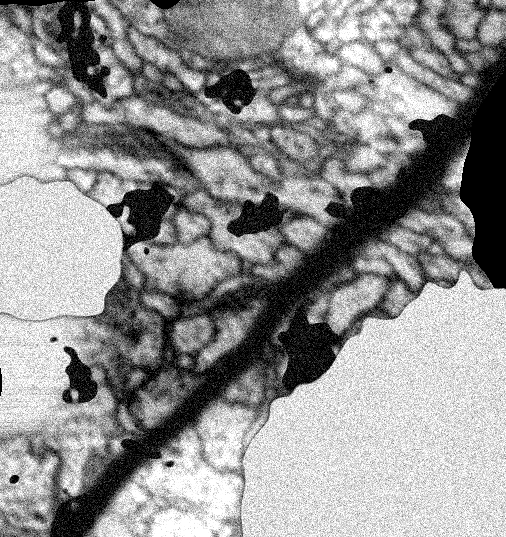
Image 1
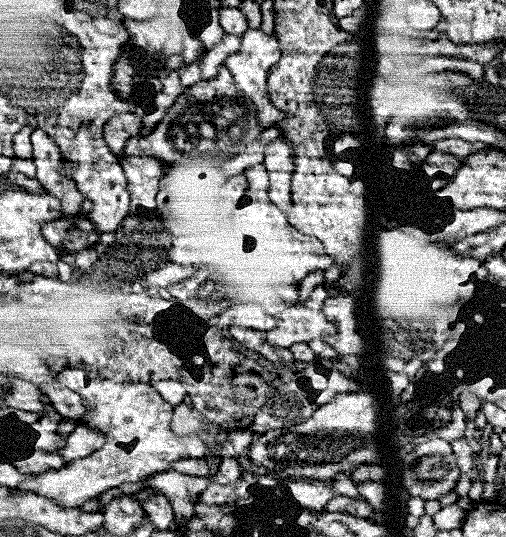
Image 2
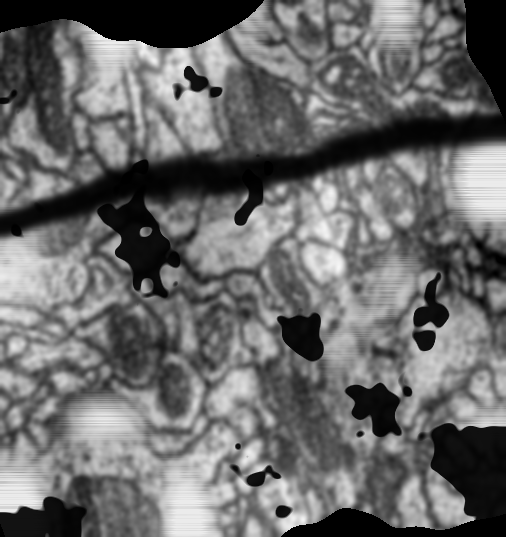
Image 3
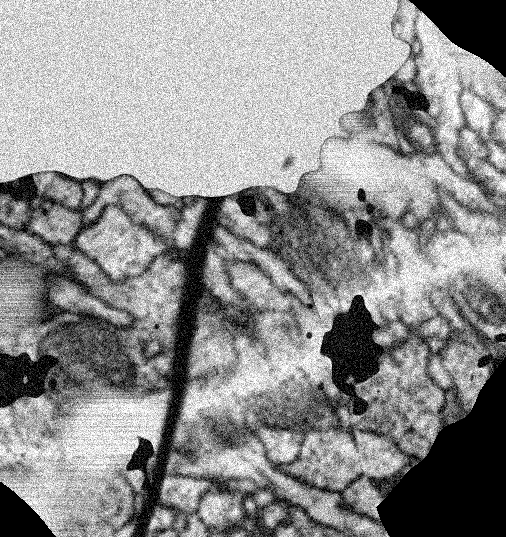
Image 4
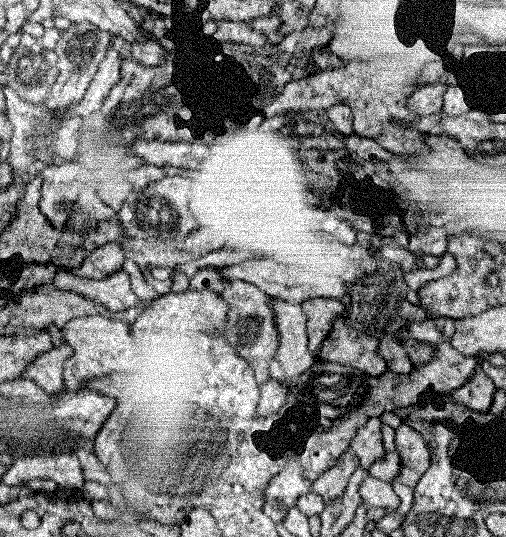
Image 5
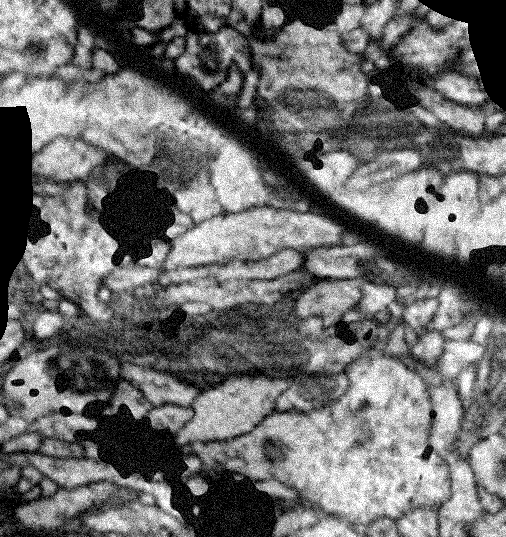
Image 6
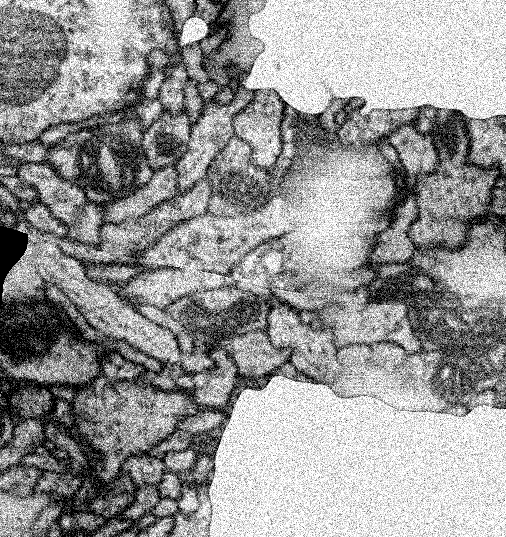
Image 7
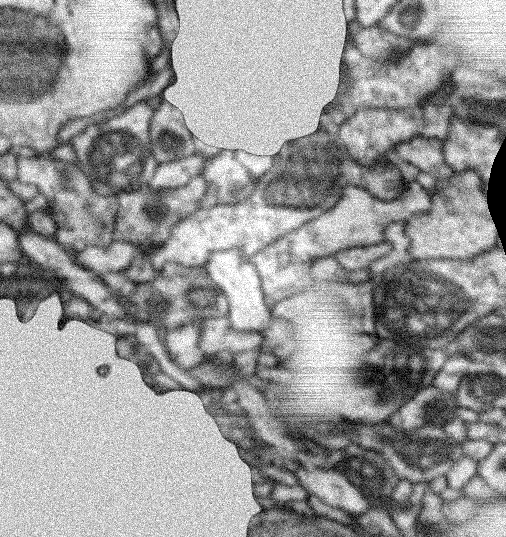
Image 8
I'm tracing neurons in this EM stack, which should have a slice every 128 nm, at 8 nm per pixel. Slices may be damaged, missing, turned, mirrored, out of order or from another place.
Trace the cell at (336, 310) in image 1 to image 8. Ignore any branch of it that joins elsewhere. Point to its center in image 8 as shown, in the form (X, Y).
(171, 174)

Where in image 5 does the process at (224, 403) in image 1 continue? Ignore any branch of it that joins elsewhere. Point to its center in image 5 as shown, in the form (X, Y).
(249, 328)

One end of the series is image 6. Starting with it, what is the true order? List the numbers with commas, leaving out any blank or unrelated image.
6, 4, 5, 2, 3, 8, 7, 1

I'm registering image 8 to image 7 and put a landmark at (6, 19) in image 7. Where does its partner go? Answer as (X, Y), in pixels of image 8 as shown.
(9, 17)

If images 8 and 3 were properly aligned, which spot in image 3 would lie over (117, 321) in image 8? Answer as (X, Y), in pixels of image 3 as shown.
(335, 343)

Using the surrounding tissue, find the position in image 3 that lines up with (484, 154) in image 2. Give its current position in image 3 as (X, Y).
(81, 88)

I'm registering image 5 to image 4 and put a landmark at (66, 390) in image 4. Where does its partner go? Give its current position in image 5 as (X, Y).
(176, 472)

